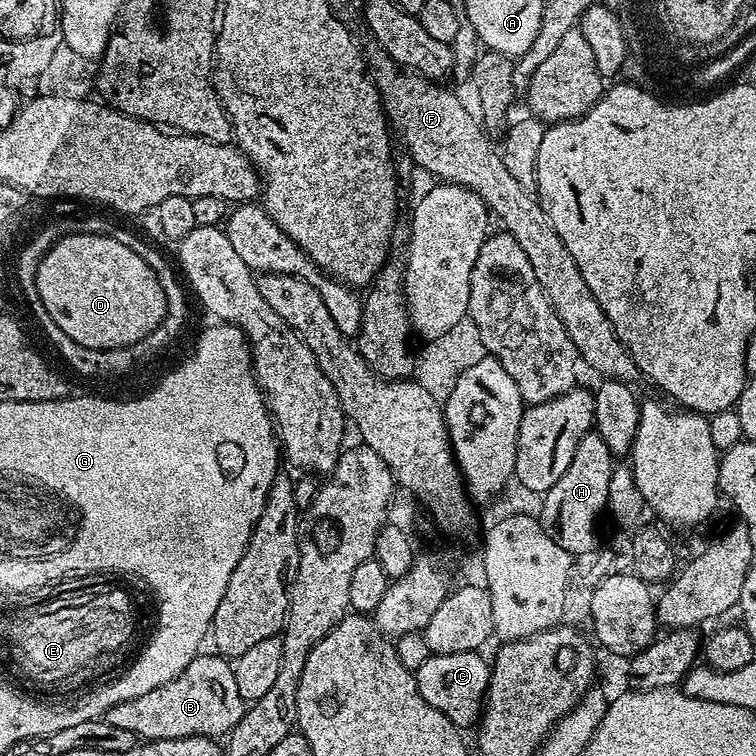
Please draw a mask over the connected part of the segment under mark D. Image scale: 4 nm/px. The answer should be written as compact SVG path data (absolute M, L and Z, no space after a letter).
M77 232L72 236L64 236L53 243L50 251L44 255L40 265L36 267L36 289L42 298L42 306L50 318L74 342L91 348L131 348L139 345L152 330L163 322L167 312L167 300L162 286L150 265L130 246L114 239L111 234L99 232Z

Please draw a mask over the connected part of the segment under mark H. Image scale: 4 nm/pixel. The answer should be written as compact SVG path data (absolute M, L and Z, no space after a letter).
M594 430L585 434L582 442L574 449L574 458L570 458L570 466L566 466L566 474L550 486L550 490L543 493L538 519L544 525L545 531L552 536L554 542L566 550L573 558L580 558L598 548L601 543L600 536L596 533L596 527L600 524L600 515L605 515L608 506L608 491L610 490L610 474L614 467L614 457L610 446L602 442L602 434Z

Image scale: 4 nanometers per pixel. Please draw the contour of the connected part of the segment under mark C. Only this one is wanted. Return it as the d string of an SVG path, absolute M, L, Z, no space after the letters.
M476 650L438 652L422 662L422 666L414 674L422 698L426 698L426 702L430 702L434 710L442 710L442 714L446 714L446 718L450 718L450 722L454 722L461 730L467 730L471 724L473 727L481 717L480 691L483 691L485 671L490 664L480 655Z

